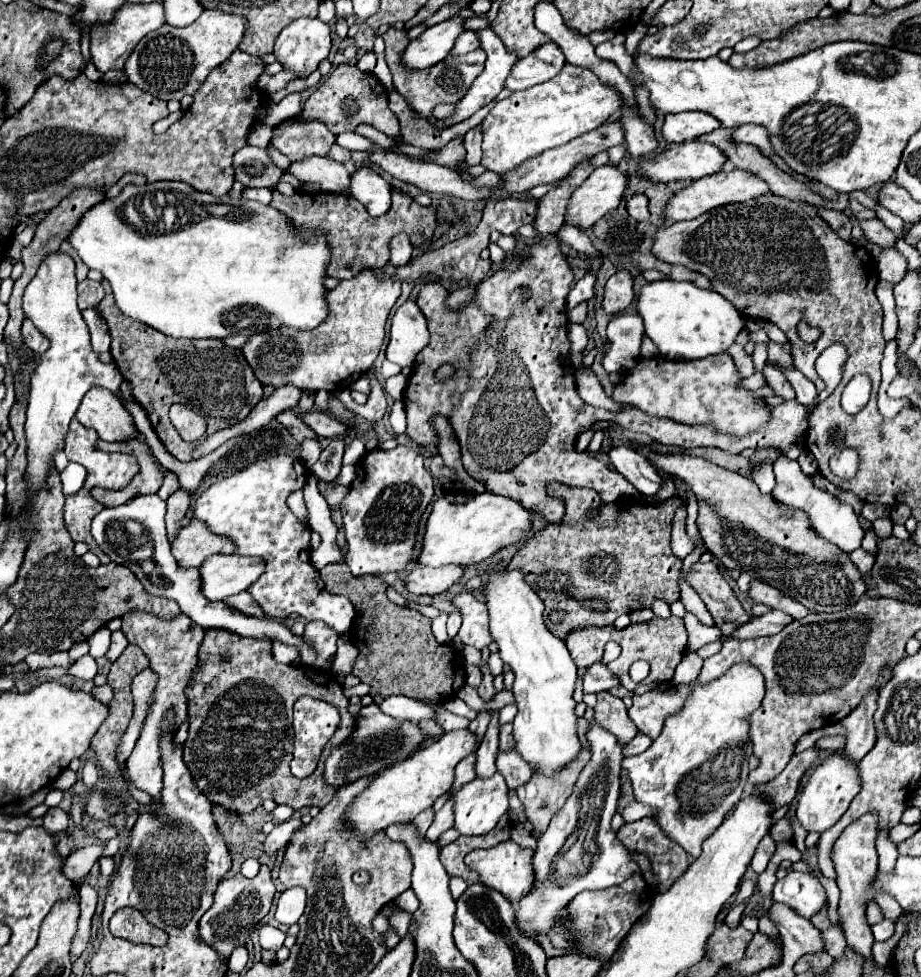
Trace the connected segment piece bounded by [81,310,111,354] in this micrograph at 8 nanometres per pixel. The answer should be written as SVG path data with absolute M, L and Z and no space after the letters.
M83 310L81 314L83 314L83 318L85 318L87 326L89 326L93 350L95 350L97 354L101 354L101 352L109 352L111 336L109 336L109 328L107 328L105 320L99 316L97 310Z

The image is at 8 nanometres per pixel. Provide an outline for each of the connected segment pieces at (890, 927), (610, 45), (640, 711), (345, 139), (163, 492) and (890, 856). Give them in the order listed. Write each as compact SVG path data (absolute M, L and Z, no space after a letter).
M883 920L883 922L871 926L871 932L873 932L875 941L889 940L895 933L895 922L891 922L891 920Z
M617 34L615 38L599 44L597 46L597 54L601 58L607 58L607 60L615 62L625 76L629 76L631 74L631 68L635 68L633 66L633 56L629 56L625 52L625 36L623 34Z
M671 686L667 690L649 690L641 696L633 696L631 706L631 720L639 728L639 732L647 734L651 740L655 740L661 734L661 726L667 716L679 712L689 696L687 686Z
M344 132L340 134L335 134L335 144L347 148L347 150L371 150L371 148L379 148L377 144L369 142L367 138L363 138L355 132Z
M169 472L167 476L165 476L165 482L163 482L163 486L159 488L159 496L163 498L163 500L167 500L173 492L177 492L181 488L181 484L179 484L179 478L177 478L177 474L175 472Z
M879 828L877 852L879 852L879 870L881 872L893 872L899 852L897 852L897 846L889 840L889 828Z

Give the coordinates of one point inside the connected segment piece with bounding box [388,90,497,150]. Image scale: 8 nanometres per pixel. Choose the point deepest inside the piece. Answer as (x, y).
(414, 131)

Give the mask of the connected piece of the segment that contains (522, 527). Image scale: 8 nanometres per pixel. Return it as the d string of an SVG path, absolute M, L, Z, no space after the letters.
M449 490L441 494L427 518L423 546L417 562L421 566L471 566L481 560L487 560L497 550L519 542L521 538L531 534L531 518L535 514L527 512L517 500L497 496L491 492L473 494Z

